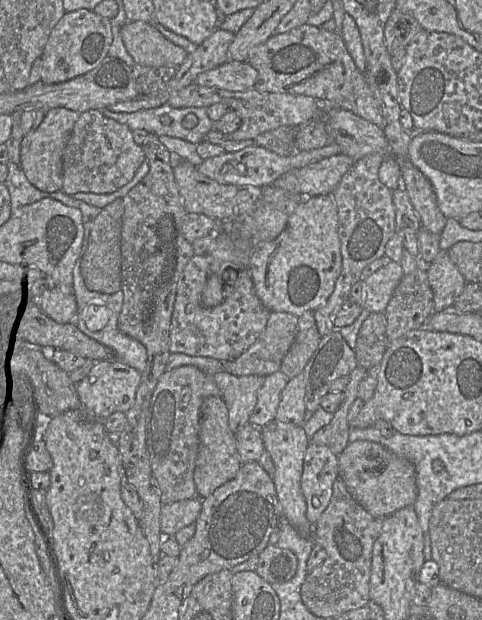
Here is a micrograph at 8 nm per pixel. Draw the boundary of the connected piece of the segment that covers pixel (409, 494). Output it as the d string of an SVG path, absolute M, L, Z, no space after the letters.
M362 440L349 443L339 455L339 477L351 496L375 518L385 518L413 506L417 498L413 464L378 443Z

